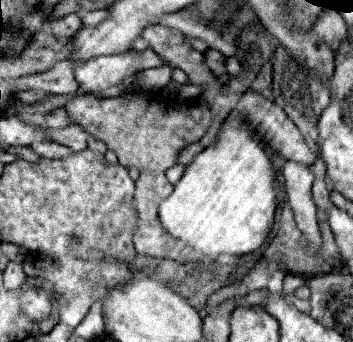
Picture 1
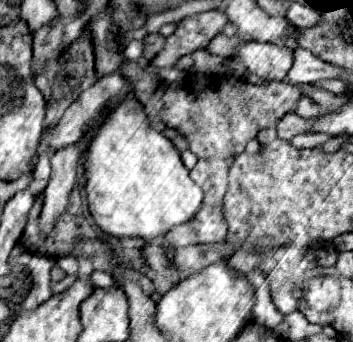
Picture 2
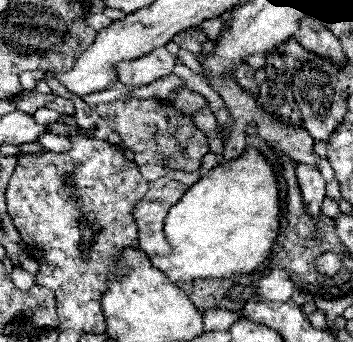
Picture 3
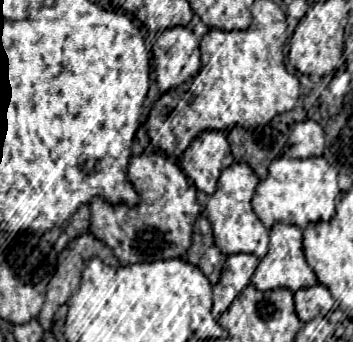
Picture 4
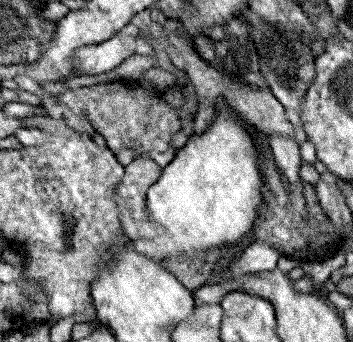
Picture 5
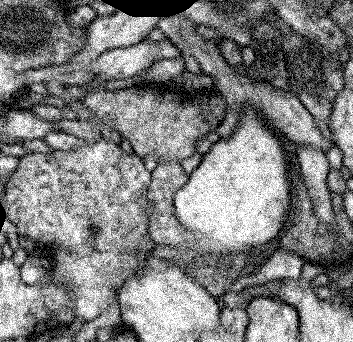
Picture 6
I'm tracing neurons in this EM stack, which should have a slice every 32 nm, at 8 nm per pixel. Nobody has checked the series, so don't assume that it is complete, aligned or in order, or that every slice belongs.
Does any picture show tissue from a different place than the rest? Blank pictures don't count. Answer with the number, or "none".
4

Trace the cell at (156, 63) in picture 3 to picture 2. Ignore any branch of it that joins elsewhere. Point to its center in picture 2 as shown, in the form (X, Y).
(271, 62)

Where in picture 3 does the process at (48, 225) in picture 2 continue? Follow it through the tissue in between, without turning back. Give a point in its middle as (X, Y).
(312, 186)

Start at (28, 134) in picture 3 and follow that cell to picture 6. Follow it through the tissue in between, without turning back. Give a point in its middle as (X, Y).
(23, 125)

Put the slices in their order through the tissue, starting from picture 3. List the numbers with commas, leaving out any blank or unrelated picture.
3, 5, 6, 1, 2

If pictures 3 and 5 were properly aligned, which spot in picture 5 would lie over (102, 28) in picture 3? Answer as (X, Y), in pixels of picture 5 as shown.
(61, 17)

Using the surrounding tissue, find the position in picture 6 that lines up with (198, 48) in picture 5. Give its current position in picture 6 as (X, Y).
(226, 54)

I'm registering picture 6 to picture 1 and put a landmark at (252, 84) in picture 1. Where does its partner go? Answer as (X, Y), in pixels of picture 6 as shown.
(267, 73)

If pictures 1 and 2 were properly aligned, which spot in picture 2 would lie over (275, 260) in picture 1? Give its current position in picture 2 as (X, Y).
(85, 242)

